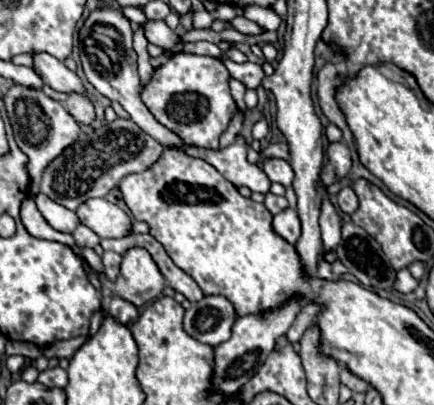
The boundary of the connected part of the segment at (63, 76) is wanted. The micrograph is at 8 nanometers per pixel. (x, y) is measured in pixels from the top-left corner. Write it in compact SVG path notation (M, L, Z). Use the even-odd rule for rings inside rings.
M40 52L40 54L32 54L32 60L34 60L34 72L42 78L44 84L52 86L58 92L84 94L84 86L80 78L72 70L68 70L58 58Z

